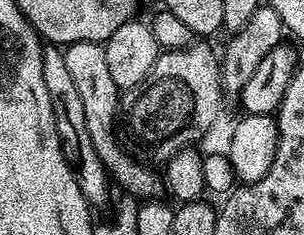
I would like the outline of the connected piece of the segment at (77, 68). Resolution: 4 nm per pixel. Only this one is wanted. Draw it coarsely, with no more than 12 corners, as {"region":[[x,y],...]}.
{"region":[[76,41],[65,61],[95,154],[121,192],[156,201],[163,180],[115,131],[119,89],[100,43]]}

